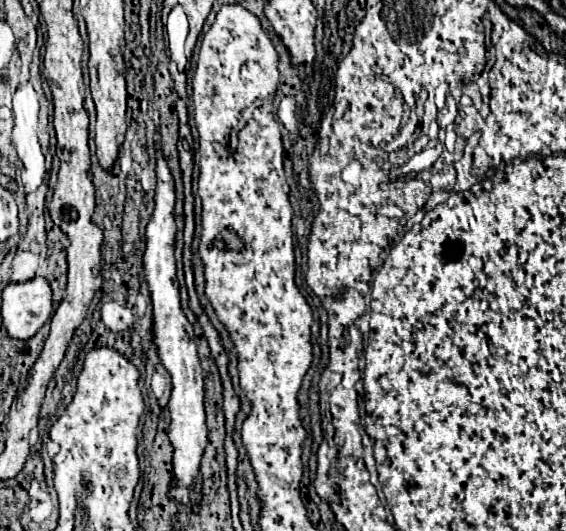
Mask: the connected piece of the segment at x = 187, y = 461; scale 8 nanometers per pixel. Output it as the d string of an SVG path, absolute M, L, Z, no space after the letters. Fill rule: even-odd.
M158 157L156 163L156 195L154 195L154 211L146 227L146 251L144 251L144 273L148 279L152 305L154 305L154 343L158 347L158 355L162 365L172 375L172 397L170 397L170 431L168 437L174 447L174 479L176 483L170 489L170 499L180 503L188 501L188 491L192 487L194 477L198 475L198 465L202 459L202 451L206 447L206 417L204 417L204 379L202 365L198 359L198 347L194 339L192 323L186 319L180 303L180 283L176 279L176 259L174 259L174 241L176 241L176 221L174 221L174 179L168 167L166 157Z

